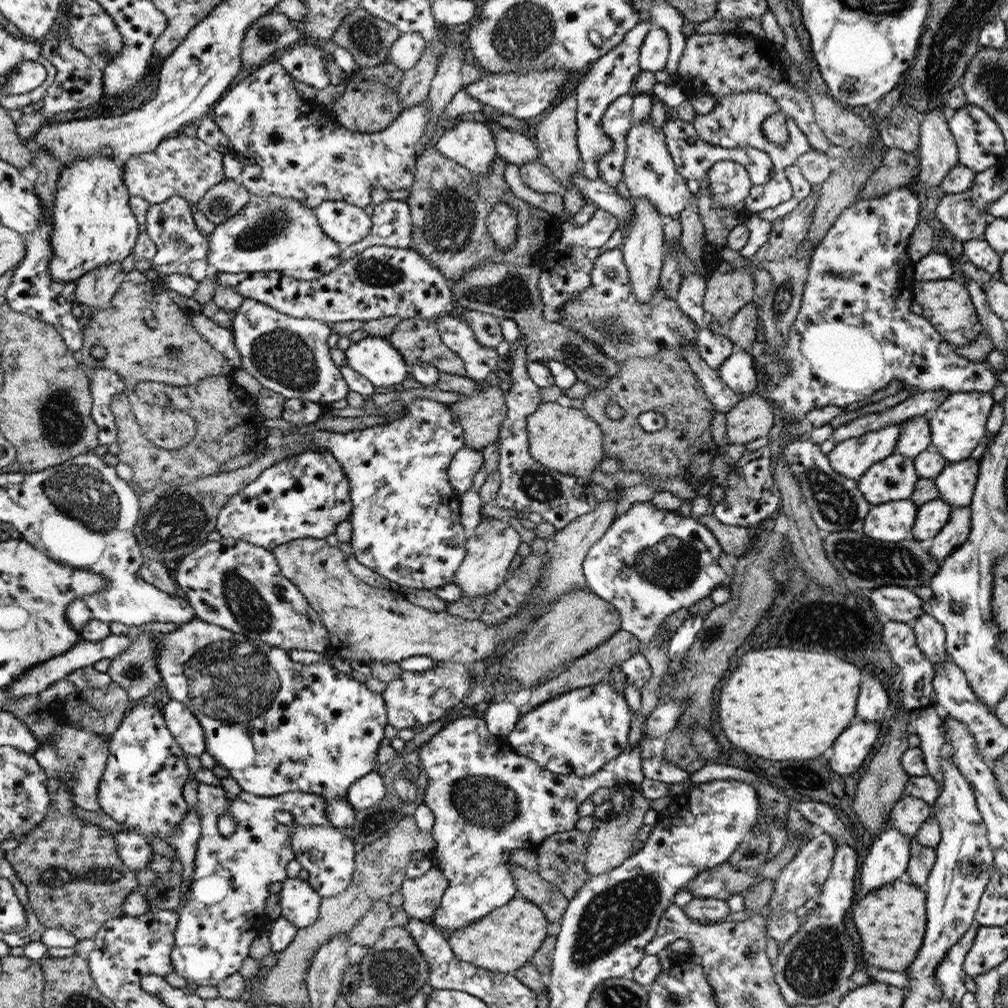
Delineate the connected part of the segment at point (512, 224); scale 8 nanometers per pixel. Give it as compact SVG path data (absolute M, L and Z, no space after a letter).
M499 202L487 218L487 227L501 251L508 251L517 237L517 214L509 204Z

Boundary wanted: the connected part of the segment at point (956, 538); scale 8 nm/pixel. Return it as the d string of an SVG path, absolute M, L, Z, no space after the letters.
M954 508L949 521L940 529L937 536L930 540L930 558L939 566L969 537L971 531L971 508Z

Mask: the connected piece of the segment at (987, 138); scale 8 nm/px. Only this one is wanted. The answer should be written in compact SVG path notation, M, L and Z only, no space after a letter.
M967 102L962 108L952 110L949 113L948 124L957 142L960 164L979 173L1005 161L1007 146L1003 132L995 120L979 106Z

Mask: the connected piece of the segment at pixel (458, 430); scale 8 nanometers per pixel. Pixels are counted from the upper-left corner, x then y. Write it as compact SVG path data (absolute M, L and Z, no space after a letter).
M417 398L393 422L346 434L318 430L286 435L278 428L269 428L265 443L268 448L315 444L339 459L350 481L352 537L349 543L360 565L388 578L398 589L404 586L432 591L453 582L466 556L468 533L460 520L461 495L452 488L447 472L454 455L466 446L466 442L458 416L448 410L446 403Z

